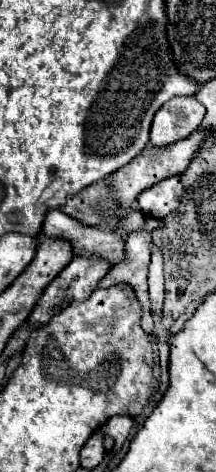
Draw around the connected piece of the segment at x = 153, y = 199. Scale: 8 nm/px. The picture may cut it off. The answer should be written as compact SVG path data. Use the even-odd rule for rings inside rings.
M170 177L166 181L160 181L158 185L146 189L138 197L138 209L152 219L164 219L168 213L172 213L184 195L180 177Z

